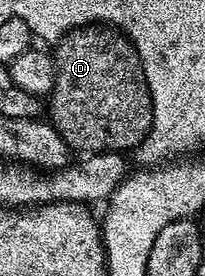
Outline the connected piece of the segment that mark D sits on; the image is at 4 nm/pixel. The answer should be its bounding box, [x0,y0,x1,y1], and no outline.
[48,24,154,156]

